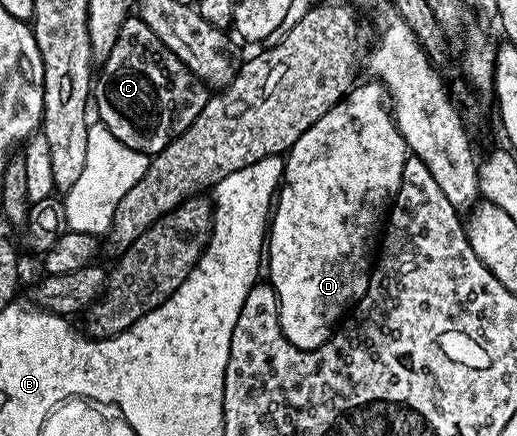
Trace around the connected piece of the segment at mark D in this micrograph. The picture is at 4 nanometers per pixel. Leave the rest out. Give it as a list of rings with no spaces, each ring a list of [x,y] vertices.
[[[369,82],[351,87],[342,102],[292,145],[268,224],[268,282],[278,298],[280,329],[292,345],[305,351],[327,343],[343,316],[364,297],[376,259],[376,240],[402,184],[408,148],[388,110],[387,92],[381,83]]]

